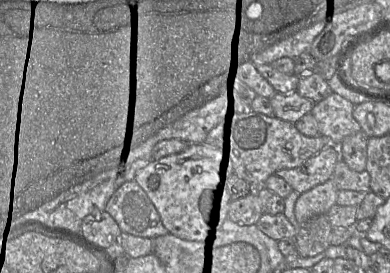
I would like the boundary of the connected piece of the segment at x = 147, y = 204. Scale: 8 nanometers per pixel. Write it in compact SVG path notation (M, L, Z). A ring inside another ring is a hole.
M133 180L125 182L112 194L105 211L123 233L150 239L167 234L155 207Z

